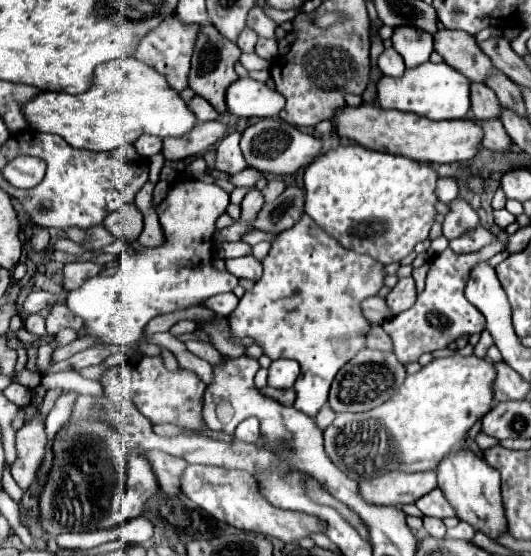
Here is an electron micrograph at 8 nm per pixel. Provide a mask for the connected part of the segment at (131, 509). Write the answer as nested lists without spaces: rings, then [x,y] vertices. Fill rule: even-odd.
[[[79,420],[79,424],[71,424],[71,428],[63,426],[51,444],[55,458],[39,496],[37,518],[37,524],[47,534],[117,528],[141,516],[147,500],[159,492],[159,482],[143,450],[127,450],[119,432],[113,434],[107,422]]]

